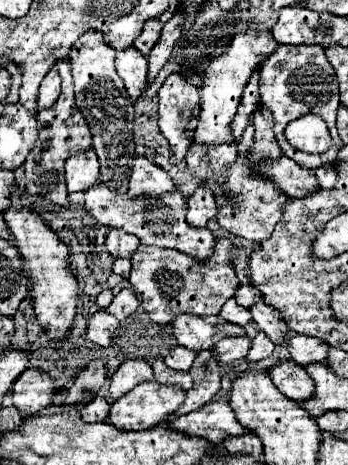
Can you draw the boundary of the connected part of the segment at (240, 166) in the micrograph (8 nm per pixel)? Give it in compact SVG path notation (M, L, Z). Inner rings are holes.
M261 105L253 113L253 127L255 127L253 147L249 149L249 153L239 153L237 163L233 163L225 175L223 205L217 213L217 221L225 231L229 231L233 235L261 243L271 237L275 223L279 223L279 219L283 217L283 201L289 201L289 197L283 195L283 191L279 191L279 187L275 187L271 183L271 179L267 179L263 173L259 173L259 167L265 161L279 159L283 155L281 147L277 145L277 139L273 135L273 115L267 107ZM237 201L251 201L251 205L237 211Z

